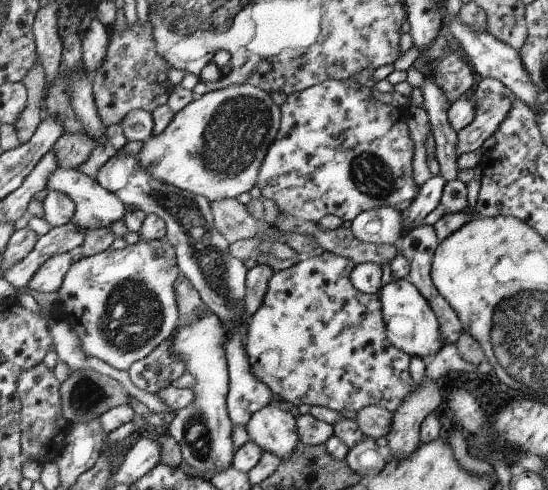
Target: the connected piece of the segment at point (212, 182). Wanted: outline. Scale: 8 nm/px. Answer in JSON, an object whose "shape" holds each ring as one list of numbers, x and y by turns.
{"shape":[[250,83,227,89,203,93,201,99,192,100,174,115,173,121,161,134,152,135,134,155,139,166,150,172,156,180,203,196,210,203,222,199,235,199,258,183,260,168,274,139,281,131,282,110,273,102,270,92]]}

